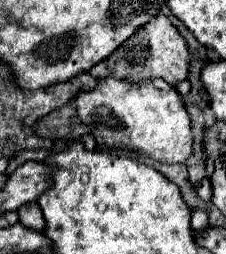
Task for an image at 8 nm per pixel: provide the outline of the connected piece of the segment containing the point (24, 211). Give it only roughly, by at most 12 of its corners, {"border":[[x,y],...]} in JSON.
{"border":[[36,202],[18,208],[20,224],[46,232],[44,216]]}

